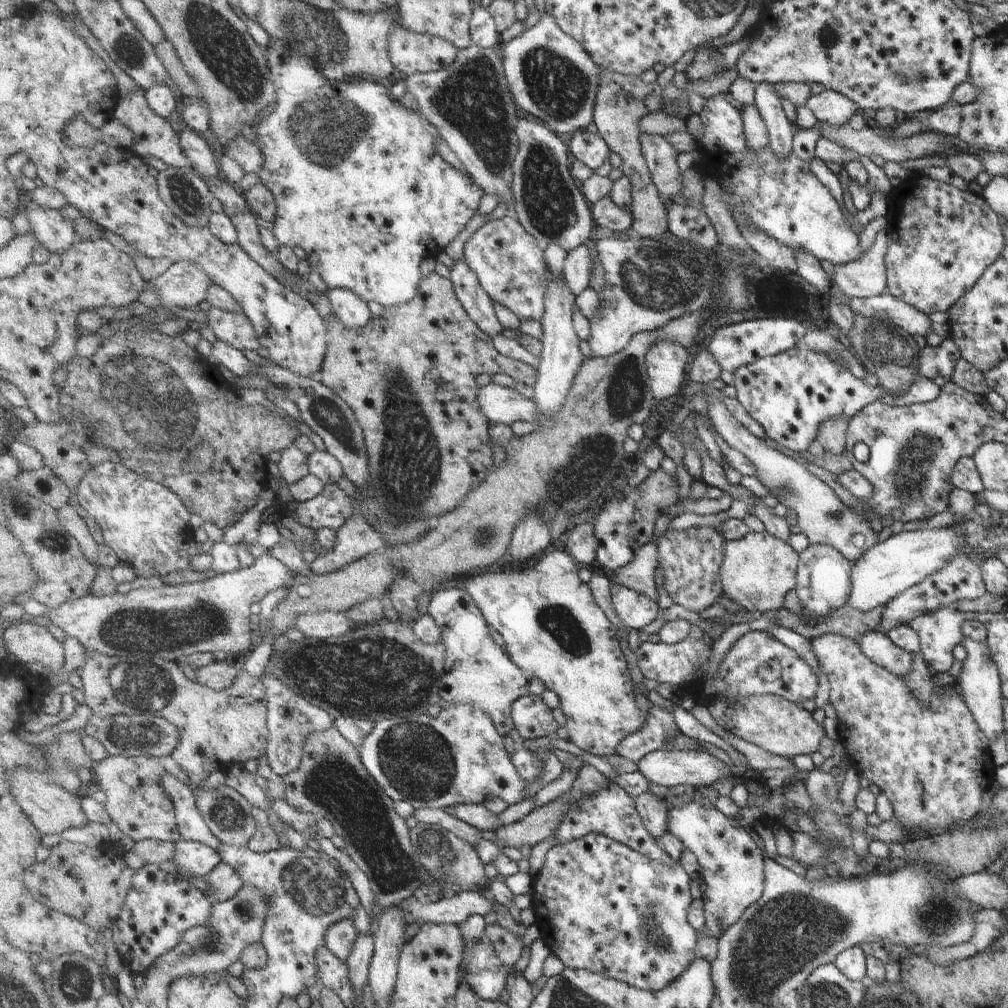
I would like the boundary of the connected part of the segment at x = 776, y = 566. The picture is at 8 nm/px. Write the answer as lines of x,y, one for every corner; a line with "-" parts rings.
766,531
747,532
739,540
728,541
723,555
720,586
726,598
756,615
782,608
783,597
796,584
798,554
789,545
770,536

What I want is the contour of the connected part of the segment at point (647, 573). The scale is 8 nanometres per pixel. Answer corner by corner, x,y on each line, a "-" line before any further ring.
660,519
656,524
654,538
648,544
640,546
639,553
632,562
620,570
608,572
614,585
629,587
657,603
659,588
655,582
658,567
656,540
668,532
669,523
669,520

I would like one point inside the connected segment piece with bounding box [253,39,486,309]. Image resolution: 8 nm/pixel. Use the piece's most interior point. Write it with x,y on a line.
360,187

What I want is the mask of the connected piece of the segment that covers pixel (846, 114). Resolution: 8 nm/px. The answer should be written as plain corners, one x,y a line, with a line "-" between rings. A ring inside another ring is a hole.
828,89
811,94
804,102
804,107
819,123
832,126
843,125
853,114
857,114
857,106
853,102

